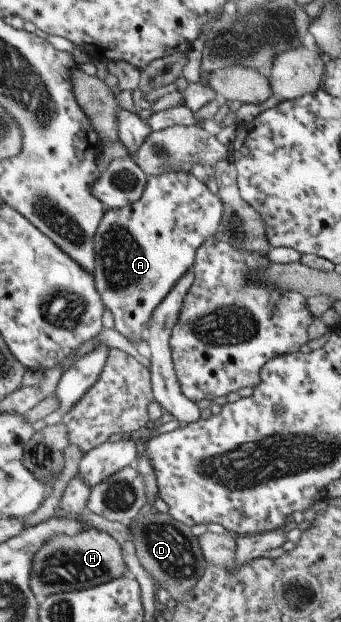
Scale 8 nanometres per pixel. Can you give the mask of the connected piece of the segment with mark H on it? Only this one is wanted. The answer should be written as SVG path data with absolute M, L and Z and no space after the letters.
M85 527L75 536L56 534L36 552L31 571L31 590L36 592L38 602L44 603L50 596L90 589L124 575L130 575L130 572L120 544L106 532Z

